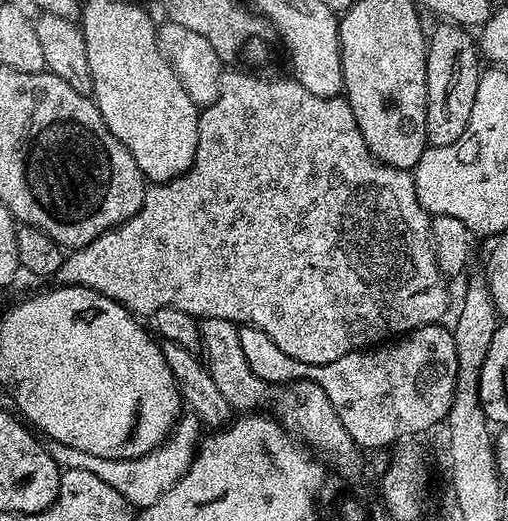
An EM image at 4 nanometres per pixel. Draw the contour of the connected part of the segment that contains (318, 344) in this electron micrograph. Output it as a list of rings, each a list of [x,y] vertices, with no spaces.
[[[227,69],[220,80],[220,96],[198,115],[198,143],[194,163],[179,178],[151,185],[136,216],[104,232],[92,240],[92,244],[67,253],[53,281],[59,286],[86,286],[118,302],[135,316],[153,316],[160,308],[175,306],[199,320],[219,318],[237,322],[242,328],[251,326],[267,334],[280,353],[306,366],[317,368],[332,364],[332,360],[340,360],[340,356],[348,356],[348,352],[353,350],[374,348],[391,336],[401,336],[419,330],[422,326],[433,326],[443,321],[442,317],[450,306],[450,294],[440,280],[442,278],[430,234],[431,221],[431,215],[427,214],[416,194],[413,173],[385,166],[374,157],[368,144],[364,144],[356,116],[345,97],[312,96],[312,92],[293,80],[269,82],[266,78],[245,74],[242,70]]]

